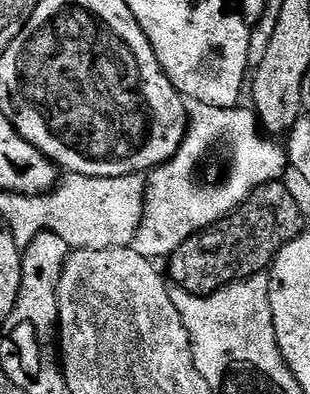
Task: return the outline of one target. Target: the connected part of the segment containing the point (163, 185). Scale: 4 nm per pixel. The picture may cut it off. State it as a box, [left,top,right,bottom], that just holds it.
[130,97,289,261]

